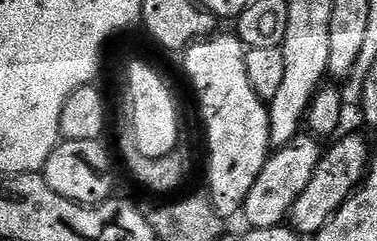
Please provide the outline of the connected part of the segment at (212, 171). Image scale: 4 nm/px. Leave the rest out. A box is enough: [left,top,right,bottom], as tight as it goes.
[183,34,270,221]

